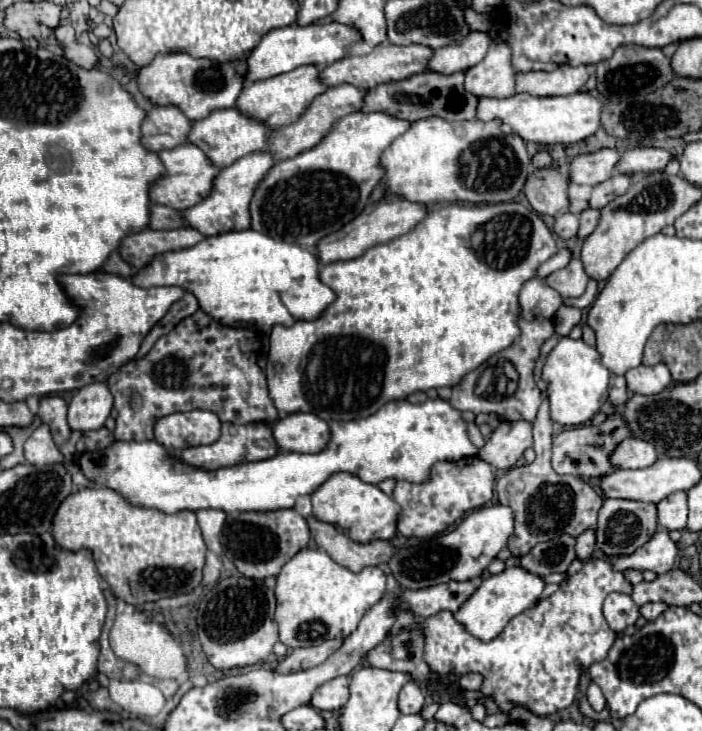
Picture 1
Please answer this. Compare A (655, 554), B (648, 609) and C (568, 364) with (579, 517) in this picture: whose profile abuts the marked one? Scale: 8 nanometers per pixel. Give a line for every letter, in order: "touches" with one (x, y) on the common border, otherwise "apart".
A: apart
B: apart
C: touches (549, 407)

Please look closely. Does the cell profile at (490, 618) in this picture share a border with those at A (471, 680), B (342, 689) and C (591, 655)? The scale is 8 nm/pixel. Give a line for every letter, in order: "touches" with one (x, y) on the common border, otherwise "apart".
A: apart
B: apart
C: touches (498, 633)

